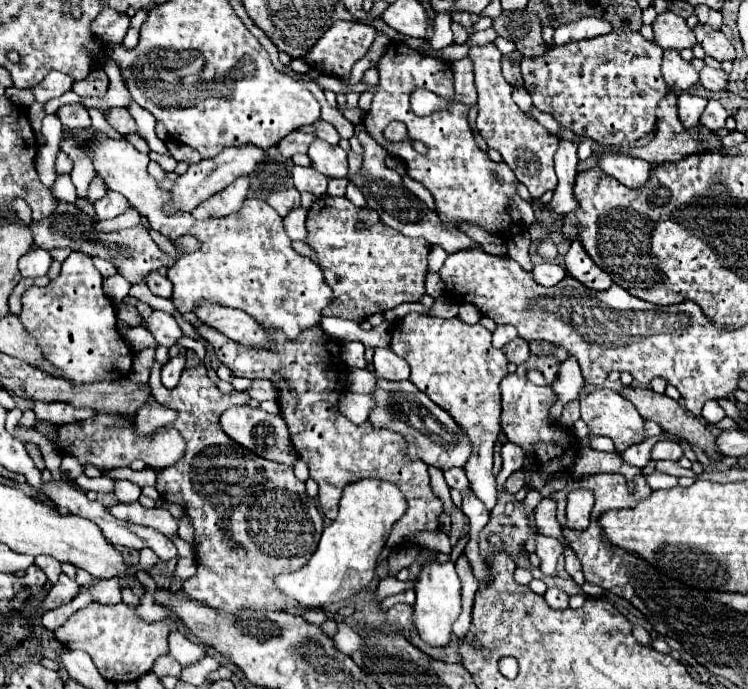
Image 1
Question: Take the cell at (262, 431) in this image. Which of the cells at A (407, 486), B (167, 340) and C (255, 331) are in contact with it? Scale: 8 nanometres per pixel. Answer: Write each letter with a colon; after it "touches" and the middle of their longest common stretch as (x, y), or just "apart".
A: touches (289, 435)
B: apart
C: apart

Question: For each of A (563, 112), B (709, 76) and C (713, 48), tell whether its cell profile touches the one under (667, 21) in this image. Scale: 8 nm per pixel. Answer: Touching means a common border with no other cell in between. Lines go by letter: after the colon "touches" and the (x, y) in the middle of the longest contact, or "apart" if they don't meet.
A: touches (659, 45)
B: apart
C: touches (694, 35)

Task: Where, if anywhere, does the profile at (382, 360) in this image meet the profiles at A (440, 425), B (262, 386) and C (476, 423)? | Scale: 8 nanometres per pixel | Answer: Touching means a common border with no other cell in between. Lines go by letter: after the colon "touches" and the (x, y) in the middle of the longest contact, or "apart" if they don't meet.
A: touches (391, 380)
B: apart
C: touches (403, 358)

